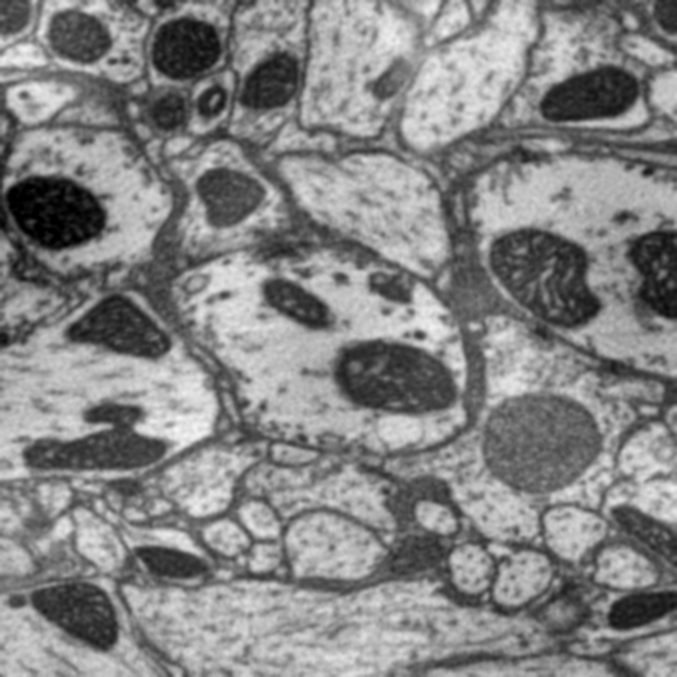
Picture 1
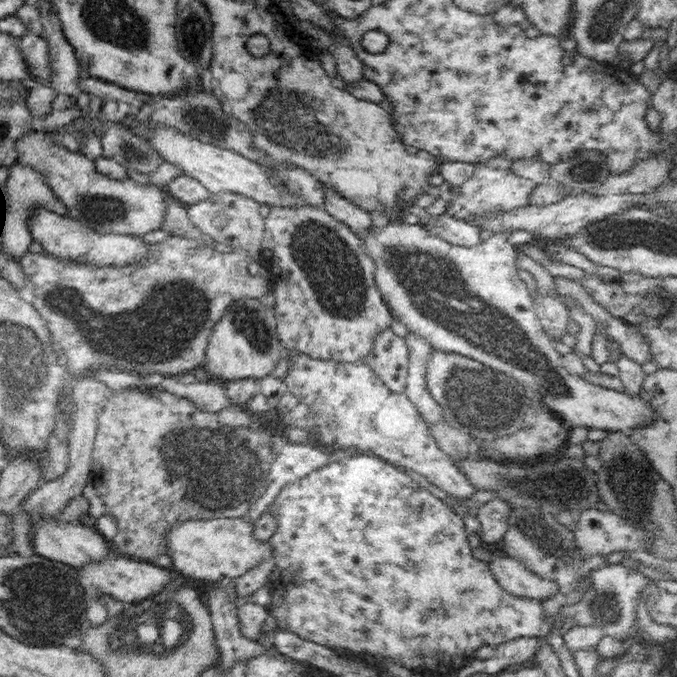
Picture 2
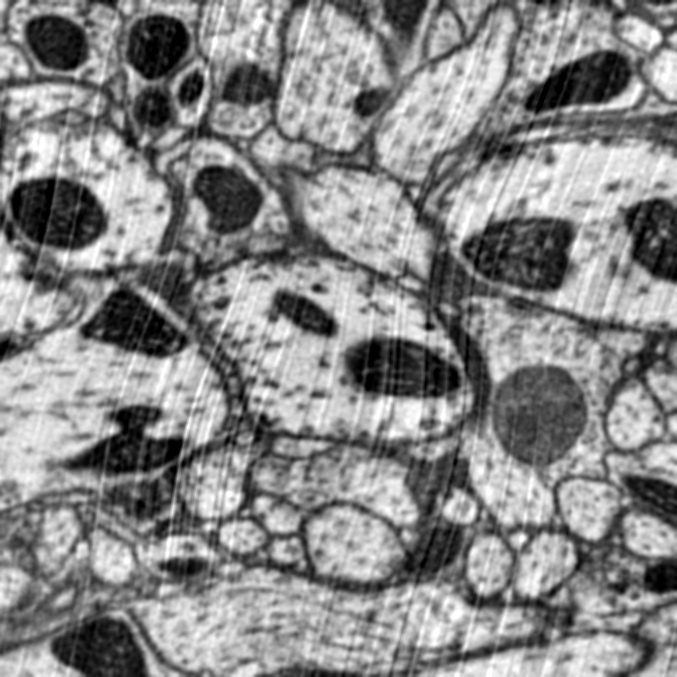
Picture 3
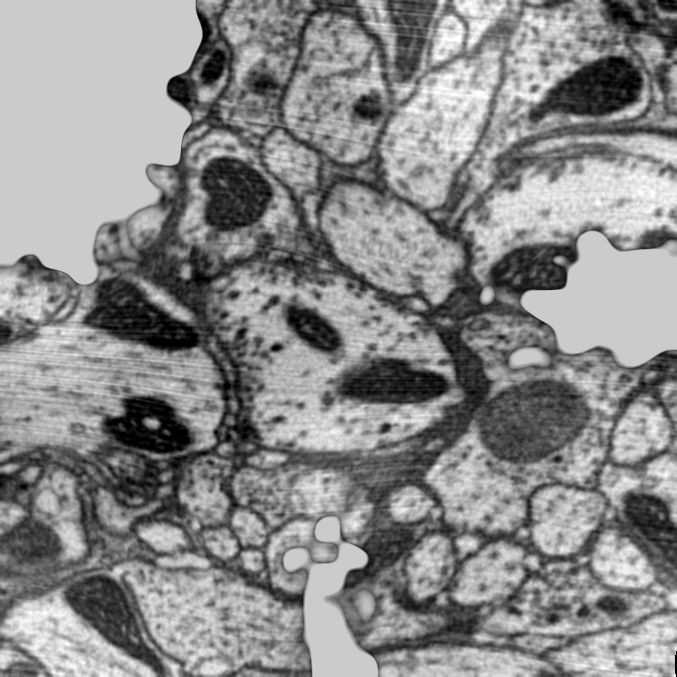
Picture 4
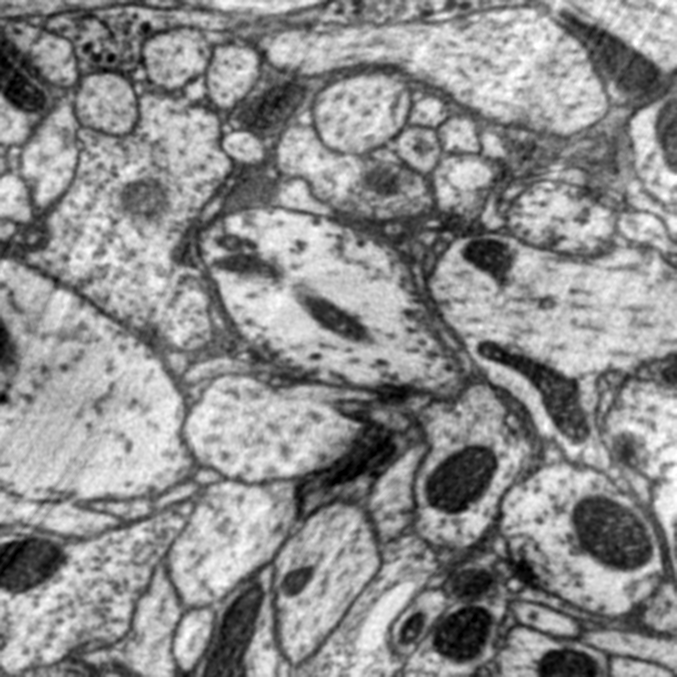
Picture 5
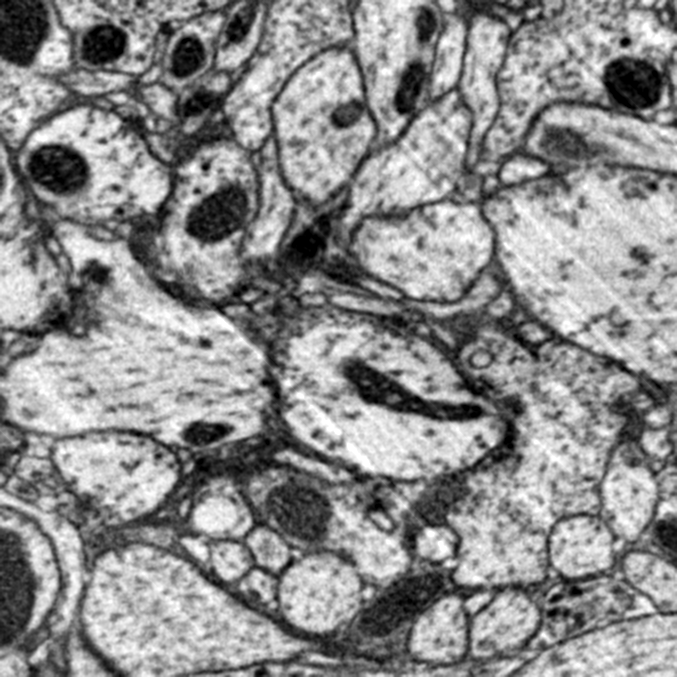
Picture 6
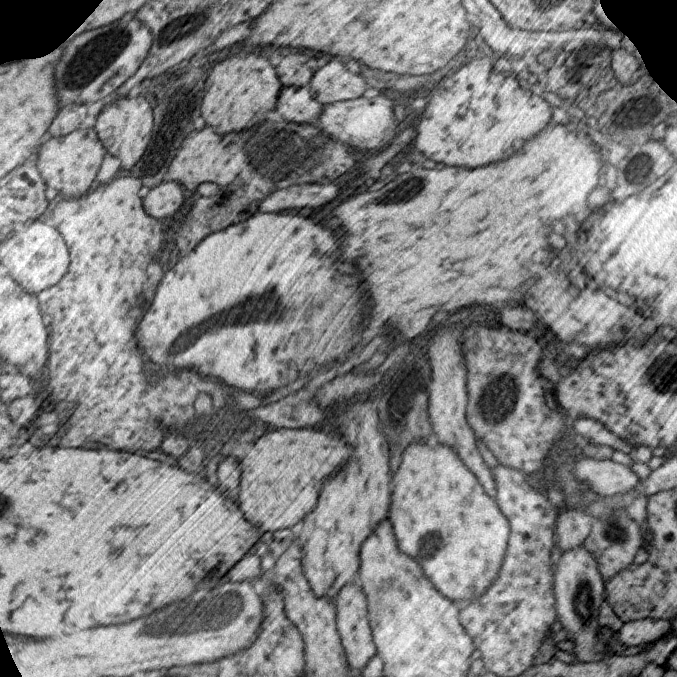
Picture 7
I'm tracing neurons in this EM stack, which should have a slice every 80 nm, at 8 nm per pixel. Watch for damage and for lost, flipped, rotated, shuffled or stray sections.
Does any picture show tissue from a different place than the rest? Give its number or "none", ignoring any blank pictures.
2

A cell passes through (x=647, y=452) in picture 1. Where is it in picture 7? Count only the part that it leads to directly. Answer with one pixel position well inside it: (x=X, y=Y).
(x=17, y=329)

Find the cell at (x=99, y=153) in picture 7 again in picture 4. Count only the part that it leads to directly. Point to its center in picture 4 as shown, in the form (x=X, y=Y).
(x=495, y=571)

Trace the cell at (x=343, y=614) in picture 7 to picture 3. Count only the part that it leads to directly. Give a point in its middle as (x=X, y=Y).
(x=445, y=34)

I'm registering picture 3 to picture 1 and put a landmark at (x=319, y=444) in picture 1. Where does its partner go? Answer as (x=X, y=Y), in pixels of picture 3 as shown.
(x=328, y=434)

